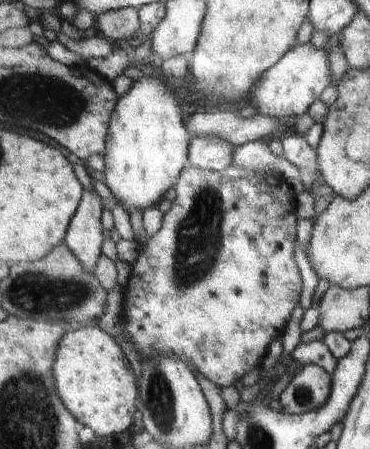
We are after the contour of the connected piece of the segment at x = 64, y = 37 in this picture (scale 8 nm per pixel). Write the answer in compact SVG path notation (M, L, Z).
M62 30L58 35L58 40L67 48L75 51L86 59L88 64L92 58L104 59L113 54L112 49L114 49L114 47L112 47L112 41L108 41L106 36L102 35L99 31L89 33L88 37L77 40L71 38L64 30Z

